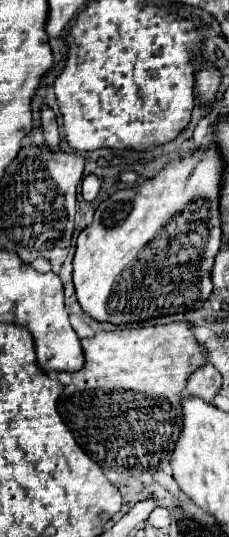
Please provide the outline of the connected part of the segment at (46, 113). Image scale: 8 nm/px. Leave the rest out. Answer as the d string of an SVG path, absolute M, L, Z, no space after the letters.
M41 105L41 127L49 149L59 149L59 125L57 115L49 105Z

